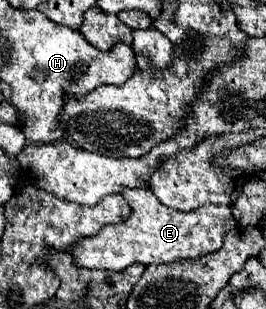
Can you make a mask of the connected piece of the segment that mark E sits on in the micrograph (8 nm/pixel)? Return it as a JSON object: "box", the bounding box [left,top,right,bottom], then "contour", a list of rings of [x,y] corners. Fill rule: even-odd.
{"box":[69,188,237,270],"contour":[[[123,188],[121,196],[131,208],[131,216],[123,224],[107,224],[95,236],[77,238],[69,254],[81,268],[125,270],[131,264],[167,264],[183,258],[199,258],[221,248],[223,234],[237,226],[229,206],[205,204],[191,212],[179,212],[163,206],[149,188]]]}

